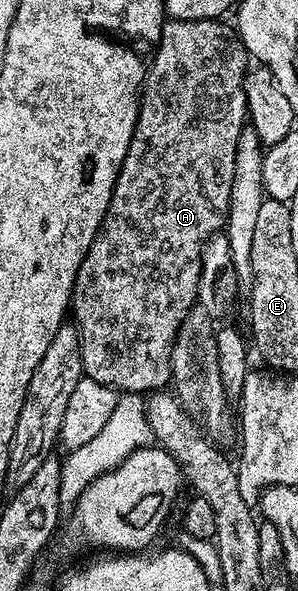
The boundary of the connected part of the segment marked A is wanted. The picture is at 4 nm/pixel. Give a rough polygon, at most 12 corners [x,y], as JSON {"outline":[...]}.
{"outline":[[163,26],[70,311],[83,374],[171,384],[230,210],[249,57]]}

